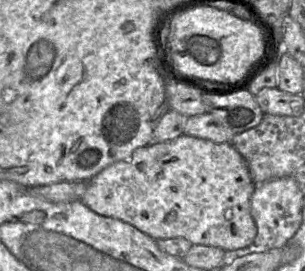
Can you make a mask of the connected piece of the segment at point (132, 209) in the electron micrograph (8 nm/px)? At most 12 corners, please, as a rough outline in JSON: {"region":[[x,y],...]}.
{"region":[[151,142],[81,202],[154,240],[257,235],[231,143]]}

